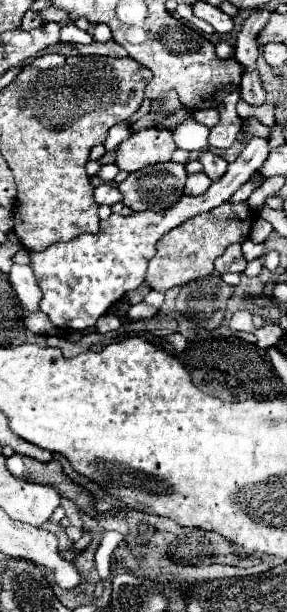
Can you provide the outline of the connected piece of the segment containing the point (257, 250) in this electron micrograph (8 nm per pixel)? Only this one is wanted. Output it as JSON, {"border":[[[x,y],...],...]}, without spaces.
{"border":[[[246,239],[244,245],[242,245],[242,253],[250,261],[254,257],[262,257],[266,253],[266,245],[264,243],[252,243],[250,239]]]}

